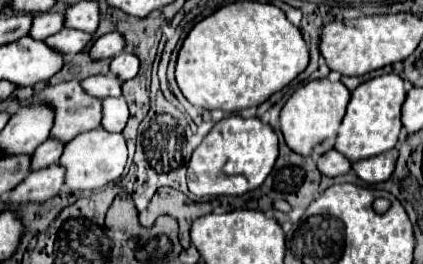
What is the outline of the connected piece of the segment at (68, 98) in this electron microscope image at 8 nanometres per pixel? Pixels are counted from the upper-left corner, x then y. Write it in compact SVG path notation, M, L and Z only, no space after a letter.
M67 81L67 83L59 83L59 85L49 85L41 91L37 91L33 97L19 101L19 107L23 105L33 105L33 103L45 103L53 109L55 119L53 119L53 127L51 127L51 135L49 139L57 139L61 143L69 143L73 137L77 137L79 133L97 129L101 125L101 103L99 99L87 95L79 81Z

